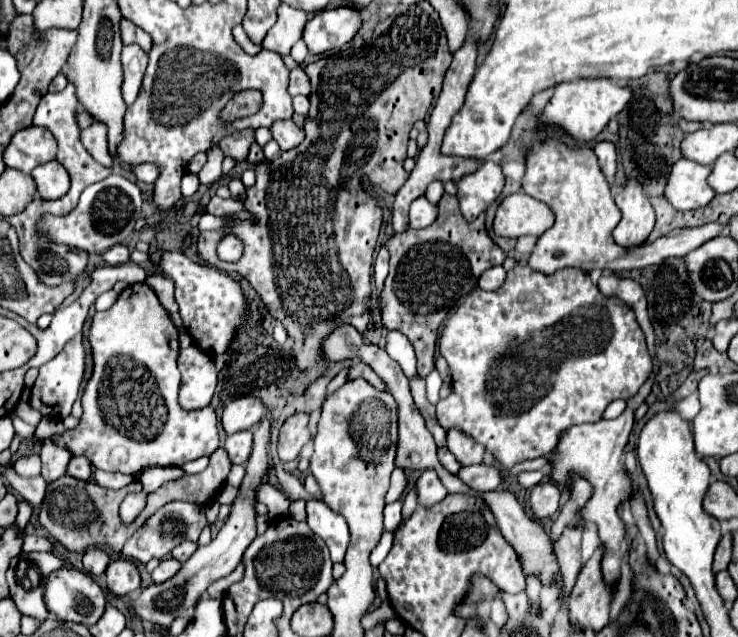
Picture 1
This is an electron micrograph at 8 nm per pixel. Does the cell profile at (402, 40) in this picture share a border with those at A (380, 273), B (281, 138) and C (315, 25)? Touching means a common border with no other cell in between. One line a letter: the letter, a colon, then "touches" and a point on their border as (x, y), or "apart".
A: touches (372, 272)
B: touches (300, 142)
C: touches (339, 48)

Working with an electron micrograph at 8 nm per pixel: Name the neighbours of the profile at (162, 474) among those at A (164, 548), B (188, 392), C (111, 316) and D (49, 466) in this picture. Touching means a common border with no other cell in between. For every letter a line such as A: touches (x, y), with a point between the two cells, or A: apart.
A: apart
B: apart
C: touches (161, 466)
D: apart

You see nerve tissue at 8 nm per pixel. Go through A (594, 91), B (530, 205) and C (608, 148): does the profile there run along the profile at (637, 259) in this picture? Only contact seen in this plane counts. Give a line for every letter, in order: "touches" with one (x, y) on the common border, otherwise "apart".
A: touches (579, 142)
B: touches (545, 204)
C: touches (599, 165)

